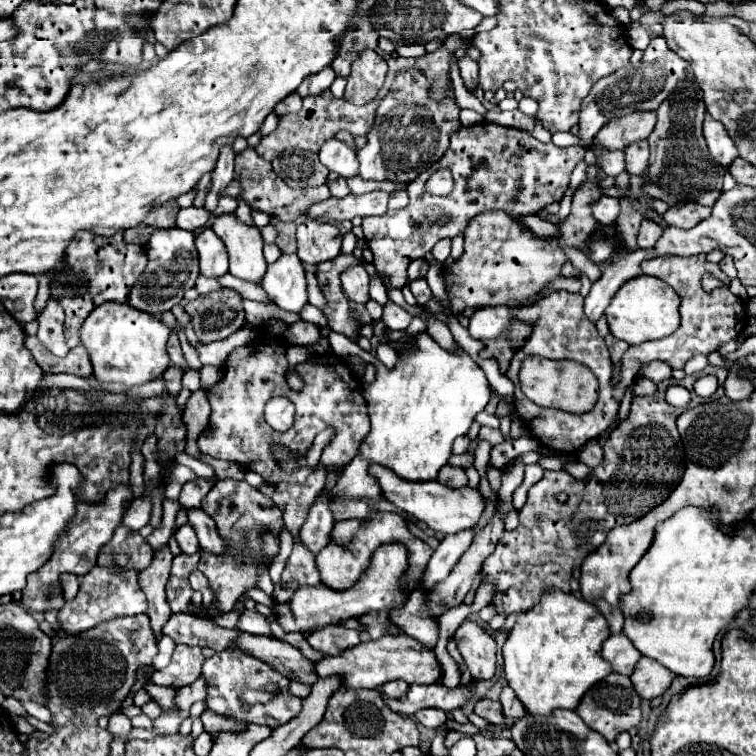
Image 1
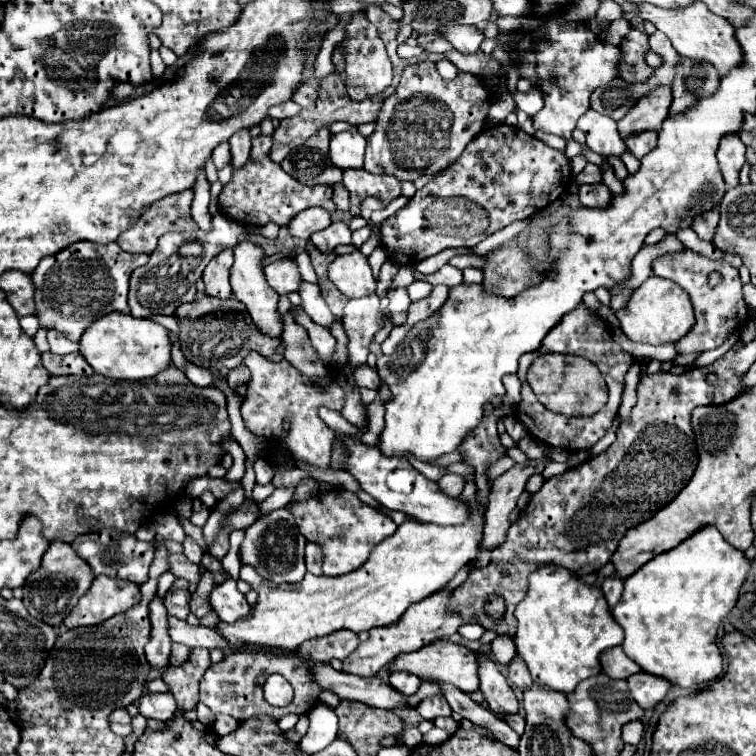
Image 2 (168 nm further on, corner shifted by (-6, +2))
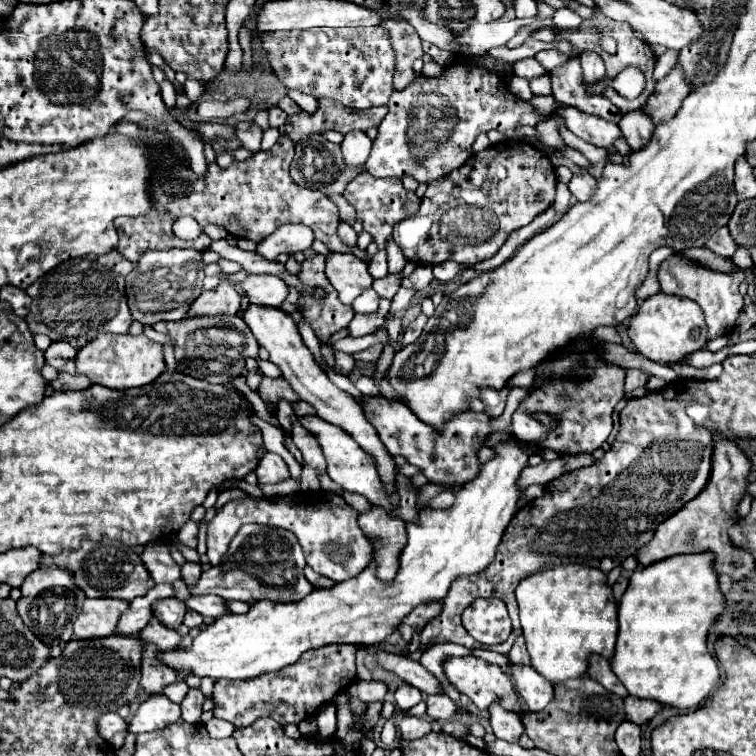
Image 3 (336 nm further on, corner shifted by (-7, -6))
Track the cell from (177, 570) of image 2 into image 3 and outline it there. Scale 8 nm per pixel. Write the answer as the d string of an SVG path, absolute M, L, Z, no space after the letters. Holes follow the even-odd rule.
M158 539L156 543L148 543L140 559L156 583L174 583L180 579L180 565L170 557L168 541Z

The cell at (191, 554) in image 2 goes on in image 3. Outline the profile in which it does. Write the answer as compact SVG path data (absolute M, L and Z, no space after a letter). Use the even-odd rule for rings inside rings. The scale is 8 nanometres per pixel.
M186 561L186 563L182 565L182 579L184 579L188 585L196 583L196 581L200 579L200 573L202 573L200 563L190 563L190 561Z

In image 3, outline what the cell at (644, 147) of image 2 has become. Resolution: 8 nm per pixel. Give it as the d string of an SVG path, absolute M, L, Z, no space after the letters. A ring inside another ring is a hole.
M642 109L626 113L624 119L618 123L618 127L622 129L624 139L628 141L632 151L640 151L654 135L654 123L642 113Z

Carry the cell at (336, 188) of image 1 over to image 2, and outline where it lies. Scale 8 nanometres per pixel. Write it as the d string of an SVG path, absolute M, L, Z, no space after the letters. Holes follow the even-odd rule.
M337 183L333 187L333 201L337 211L349 211L349 191L343 187L343 183Z

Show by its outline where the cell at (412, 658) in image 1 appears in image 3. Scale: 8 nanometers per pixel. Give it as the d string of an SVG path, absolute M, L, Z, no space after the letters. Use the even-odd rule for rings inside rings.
M468 655L468 657L448 657L442 663L442 667L444 667L446 679L458 689L458 693L466 695L478 709L488 709L490 703L500 697L504 707L508 707L512 711L522 711L522 705L516 699L516 691L514 691L512 681L508 679L508 675L498 665L490 665L490 663L486 663L474 655Z

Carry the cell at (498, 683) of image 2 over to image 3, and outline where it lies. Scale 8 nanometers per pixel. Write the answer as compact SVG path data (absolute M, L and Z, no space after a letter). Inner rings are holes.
M500 701L490 705L490 725L492 731L498 739L504 739L508 743L518 743L520 735L524 733L524 725L522 725L522 713L516 711L508 711L500 705Z

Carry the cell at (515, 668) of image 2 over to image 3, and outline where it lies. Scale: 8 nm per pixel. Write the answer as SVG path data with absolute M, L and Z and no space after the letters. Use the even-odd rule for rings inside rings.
M522 635L516 639L512 651L508 653L508 659L510 659L512 665L530 665L530 657L528 657L528 651L526 651Z

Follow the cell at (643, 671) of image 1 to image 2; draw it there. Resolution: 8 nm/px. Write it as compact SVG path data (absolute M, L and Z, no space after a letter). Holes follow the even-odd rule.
M637 673L631 675L627 679L629 691L633 695L633 699L639 703L641 709L653 709L657 703L663 701L663 697L669 691L669 683L665 679L659 679L655 675L647 675L647 673Z

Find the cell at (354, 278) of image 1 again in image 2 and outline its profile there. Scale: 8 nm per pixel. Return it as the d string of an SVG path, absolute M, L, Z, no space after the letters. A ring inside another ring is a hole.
M361 251L337 255L335 261L329 265L327 273L329 279L335 283L335 287L347 299L357 299L375 293L377 281L371 273L367 257Z

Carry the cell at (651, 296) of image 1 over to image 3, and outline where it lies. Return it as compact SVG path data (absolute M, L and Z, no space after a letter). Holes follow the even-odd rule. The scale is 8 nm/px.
M656 293L652 297L646 297L640 303L636 315L630 319L626 333L640 355L662 365L670 361L682 361L684 355L704 349L708 341L702 309L692 299L674 297L666 293Z

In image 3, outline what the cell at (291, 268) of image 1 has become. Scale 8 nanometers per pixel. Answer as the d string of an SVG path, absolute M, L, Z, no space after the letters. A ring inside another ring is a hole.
M250 275L240 283L240 291L250 297L250 303L280 307L288 297L288 285L274 275Z

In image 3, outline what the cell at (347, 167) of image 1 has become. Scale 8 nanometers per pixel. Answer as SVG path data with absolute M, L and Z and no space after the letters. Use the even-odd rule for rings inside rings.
M352 131L344 135L342 141L342 157L348 167L364 167L368 155L370 155L372 141L362 131Z

